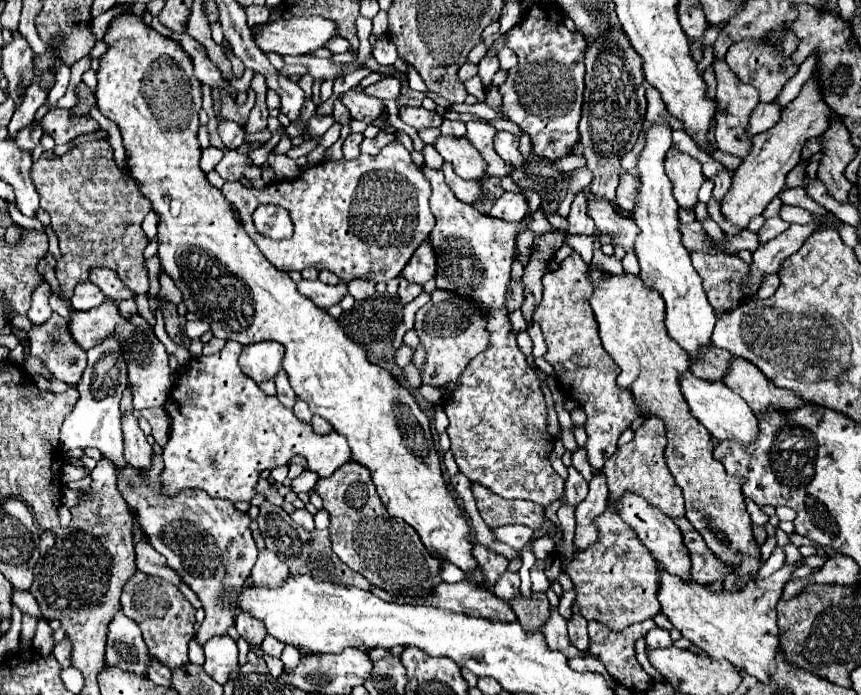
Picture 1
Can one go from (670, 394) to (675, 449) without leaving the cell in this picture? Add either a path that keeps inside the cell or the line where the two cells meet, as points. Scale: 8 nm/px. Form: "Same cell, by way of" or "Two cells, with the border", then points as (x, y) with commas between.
Same cell, by way of (676, 421)

